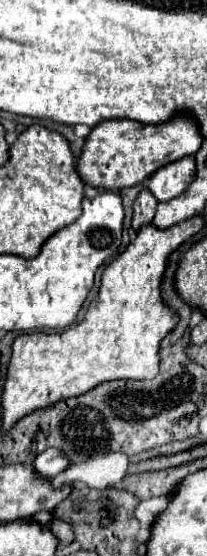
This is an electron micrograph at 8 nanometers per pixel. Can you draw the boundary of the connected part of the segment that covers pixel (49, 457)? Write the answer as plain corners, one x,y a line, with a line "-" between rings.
48,448
48,450
44,450
42,454
38,454
38,456
34,458
32,466
34,466
34,470
36,470
42,478
50,480
50,478
54,478
56,474
60,474
62,470
68,468
68,460
66,460
66,456
64,456
60,450

